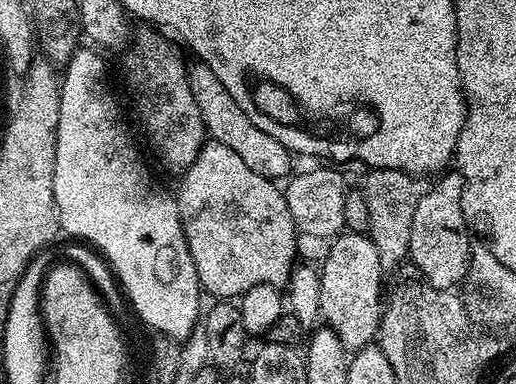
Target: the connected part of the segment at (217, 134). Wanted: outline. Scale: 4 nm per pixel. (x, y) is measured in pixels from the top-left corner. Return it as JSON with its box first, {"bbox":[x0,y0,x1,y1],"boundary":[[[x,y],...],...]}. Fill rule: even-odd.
{"bbox":[189,62,292,182],"boundary":[[[194,62],[189,65],[189,69],[192,94],[196,98],[196,106],[200,106],[200,118],[206,127],[207,137],[228,146],[228,150],[234,151],[250,169],[256,170],[256,174],[264,174],[264,178],[278,182],[289,177],[292,172],[292,153],[280,142],[276,142],[272,134],[264,134],[264,130],[260,130],[260,126],[256,126],[256,122],[252,122],[252,118],[240,110],[236,98],[228,94],[220,78],[212,74],[207,64]]]}

